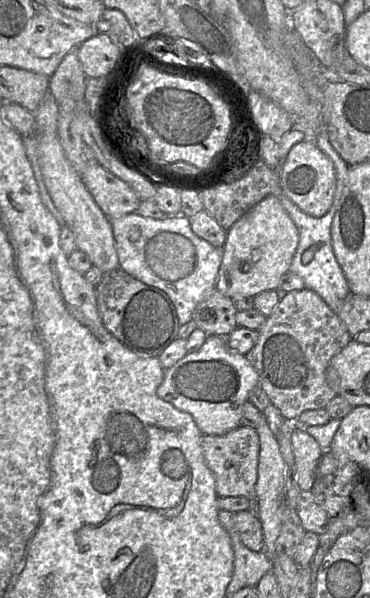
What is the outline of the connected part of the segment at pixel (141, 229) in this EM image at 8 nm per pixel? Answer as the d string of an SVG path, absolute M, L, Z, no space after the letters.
M133 212L111 218L110 223L119 267L141 282L166 292L175 305L180 326L190 321L195 307L215 289L222 247L214 247L197 236L185 215L153 219Z

